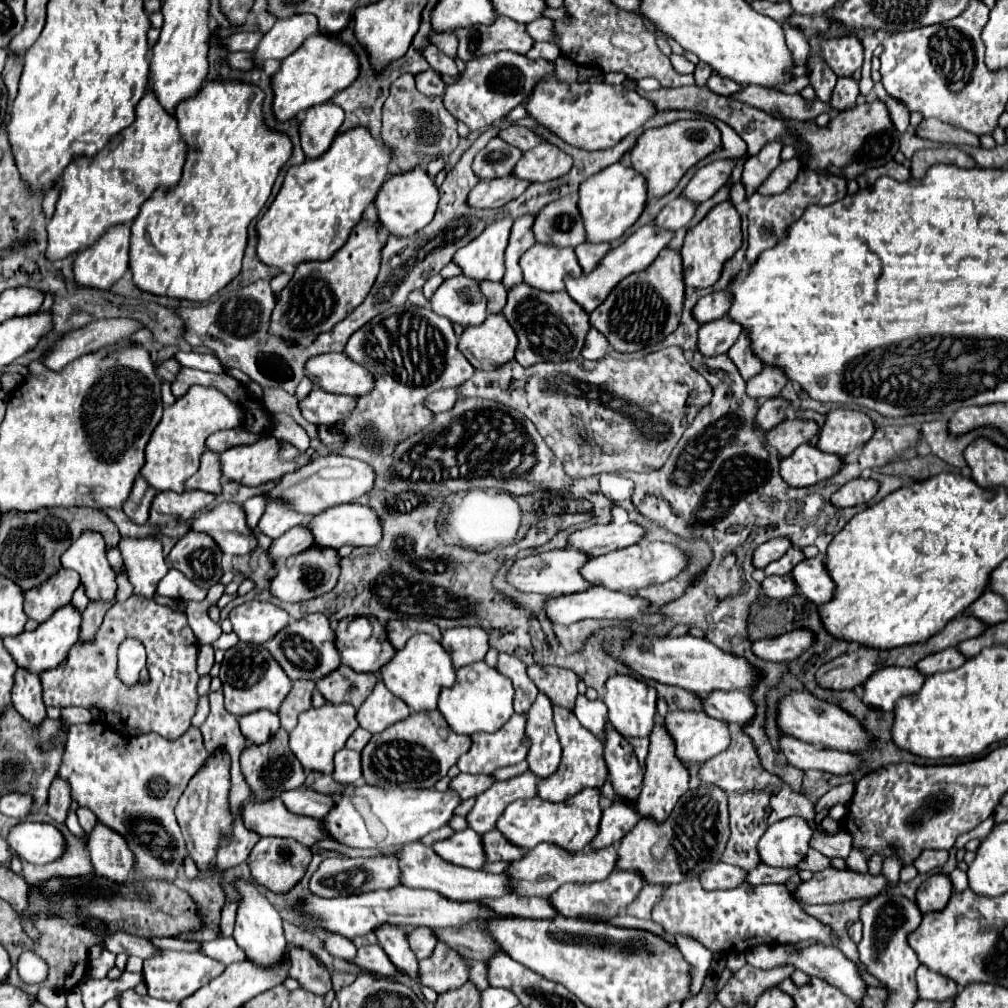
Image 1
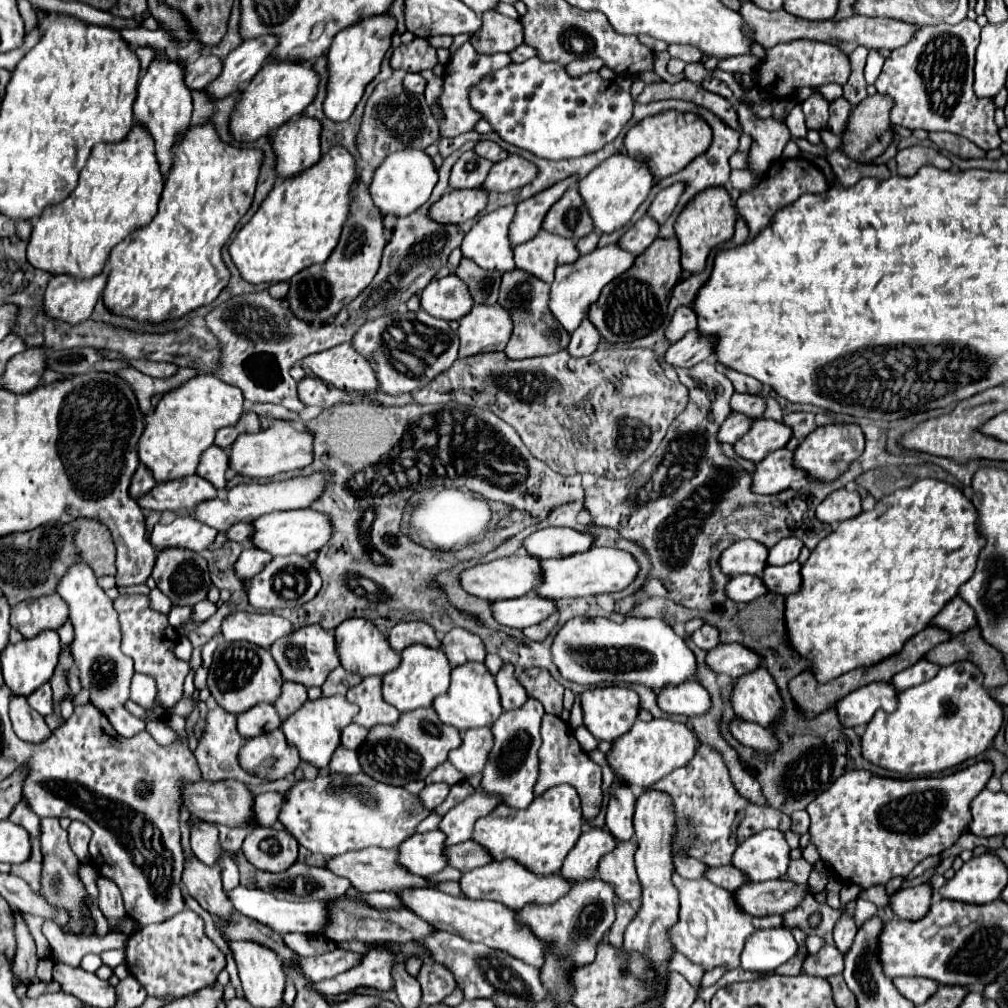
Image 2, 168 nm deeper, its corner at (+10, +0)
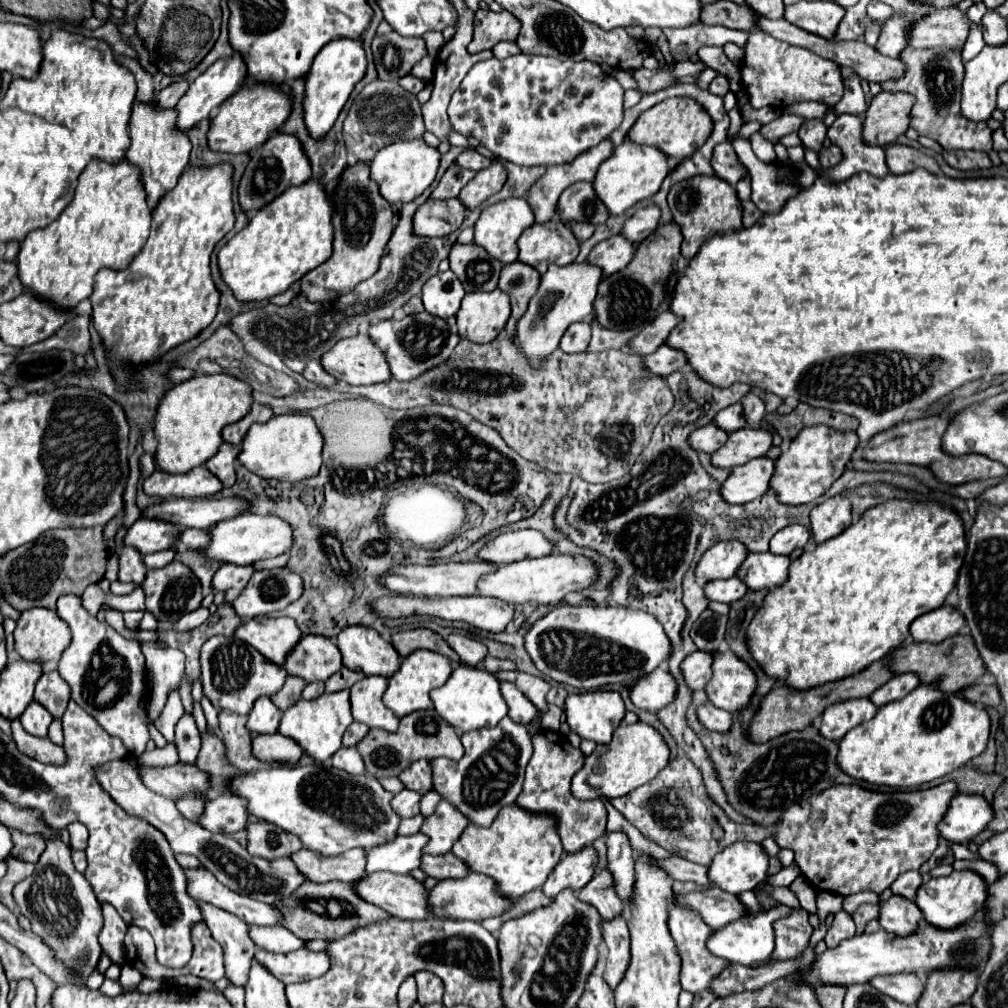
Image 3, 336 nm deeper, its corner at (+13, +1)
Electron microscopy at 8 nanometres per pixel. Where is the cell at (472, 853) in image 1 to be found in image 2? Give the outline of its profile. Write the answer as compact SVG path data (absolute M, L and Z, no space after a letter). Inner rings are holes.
M441 830L413 834L411 838L407 838L407 842L403 842L403 846L399 846L399 866L403 866L407 872L415 876L427 876L433 872L441 872L447 866L447 858L443 856L443 850L445 850L445 834Z

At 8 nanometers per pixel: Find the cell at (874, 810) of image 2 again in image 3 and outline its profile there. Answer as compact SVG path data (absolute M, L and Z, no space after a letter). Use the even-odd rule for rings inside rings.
M954 781L908 793L882 793L864 789L860 785L832 785L826 791L816 793L784 811L782 829L776 833L776 841L780 847L788 847L794 851L800 871L806 875L816 891L832 891L842 897L860 891L882 893L896 881L900 873L920 869L920 865L926 863L928 857L936 851L940 841L938 823L944 819L956 791L958 785Z

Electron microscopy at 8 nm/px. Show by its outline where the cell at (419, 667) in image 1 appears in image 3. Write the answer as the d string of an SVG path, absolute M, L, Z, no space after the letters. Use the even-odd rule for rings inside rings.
M418 649L414 653L410 653L408 657L402 659L400 669L388 679L388 689L384 693L384 705L396 715L396 717L404 717L412 711L420 711L420 709L428 709L432 707L430 701L430 691L436 687L442 687L448 677L452 673L452 665L450 659L440 655L440 653L432 653L428 649Z

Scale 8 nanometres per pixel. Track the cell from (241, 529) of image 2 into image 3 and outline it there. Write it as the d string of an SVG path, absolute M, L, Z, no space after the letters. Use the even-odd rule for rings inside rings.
M184 529L180 535L180 541L174 545L176 551L186 551L186 549L204 549L210 543L210 533L208 531L198 531L198 529Z

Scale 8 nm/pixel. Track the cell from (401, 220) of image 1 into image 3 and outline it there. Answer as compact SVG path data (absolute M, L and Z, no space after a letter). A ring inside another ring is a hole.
M396 141L392 145L386 145L376 153L376 157L370 163L370 179L378 183L380 195L392 203L408 203L424 193L424 189L434 181L436 171L440 163L440 153L438 149L426 145L424 141Z

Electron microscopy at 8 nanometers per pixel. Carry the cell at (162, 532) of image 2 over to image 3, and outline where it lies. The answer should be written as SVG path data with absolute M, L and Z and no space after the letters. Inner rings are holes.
M138 519L126 533L124 543L136 547L142 555L146 553L156 553L170 549L178 537L180 537L182 527L170 525L168 521L160 519Z

